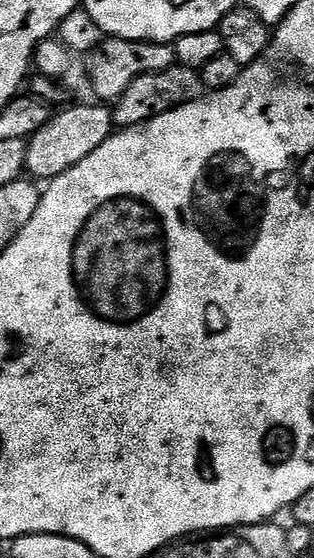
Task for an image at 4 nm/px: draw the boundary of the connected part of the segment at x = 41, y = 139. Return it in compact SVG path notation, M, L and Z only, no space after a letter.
M92 102L81 103L78 107L66 106L61 109L66 111L61 111L58 115L57 112L50 114L47 125L43 125L43 129L39 129L39 133L28 140L25 166L34 180L48 181L59 177L67 169L79 165L83 157L95 153L95 149L99 149L99 145L103 145L103 141L107 141L113 134L115 124L112 110L100 102Z

